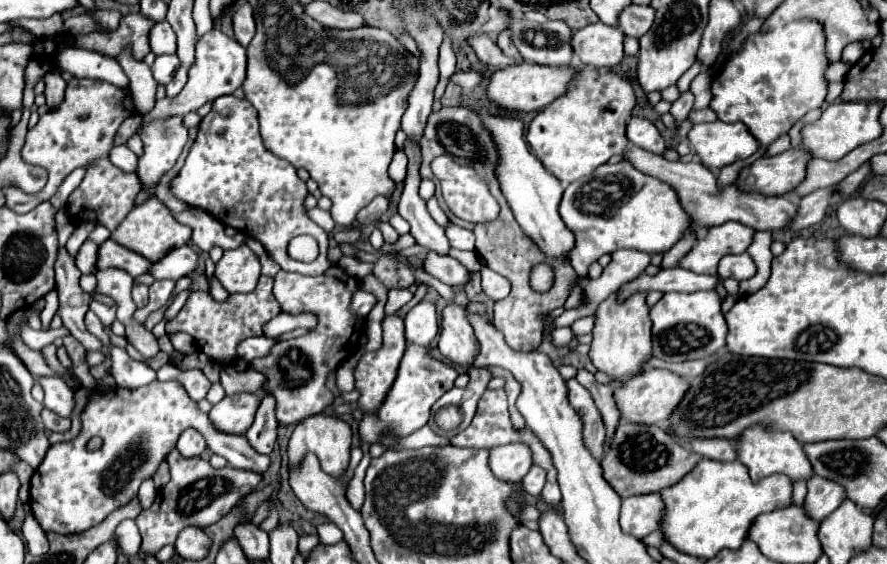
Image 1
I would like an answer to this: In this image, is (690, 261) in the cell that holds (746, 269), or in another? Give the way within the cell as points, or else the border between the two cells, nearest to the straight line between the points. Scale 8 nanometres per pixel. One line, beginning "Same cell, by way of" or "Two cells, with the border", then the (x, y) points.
Two cells, with the border (718, 275), (718, 265), (721, 261), (721, 258), (724, 258), (725, 256), (731, 254), (742, 254), (743, 252), (747, 251)

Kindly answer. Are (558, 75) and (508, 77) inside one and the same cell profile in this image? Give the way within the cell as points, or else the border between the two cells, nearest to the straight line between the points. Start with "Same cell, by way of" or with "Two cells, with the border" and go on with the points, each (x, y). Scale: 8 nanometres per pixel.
Same cell, by way of (524, 72)

